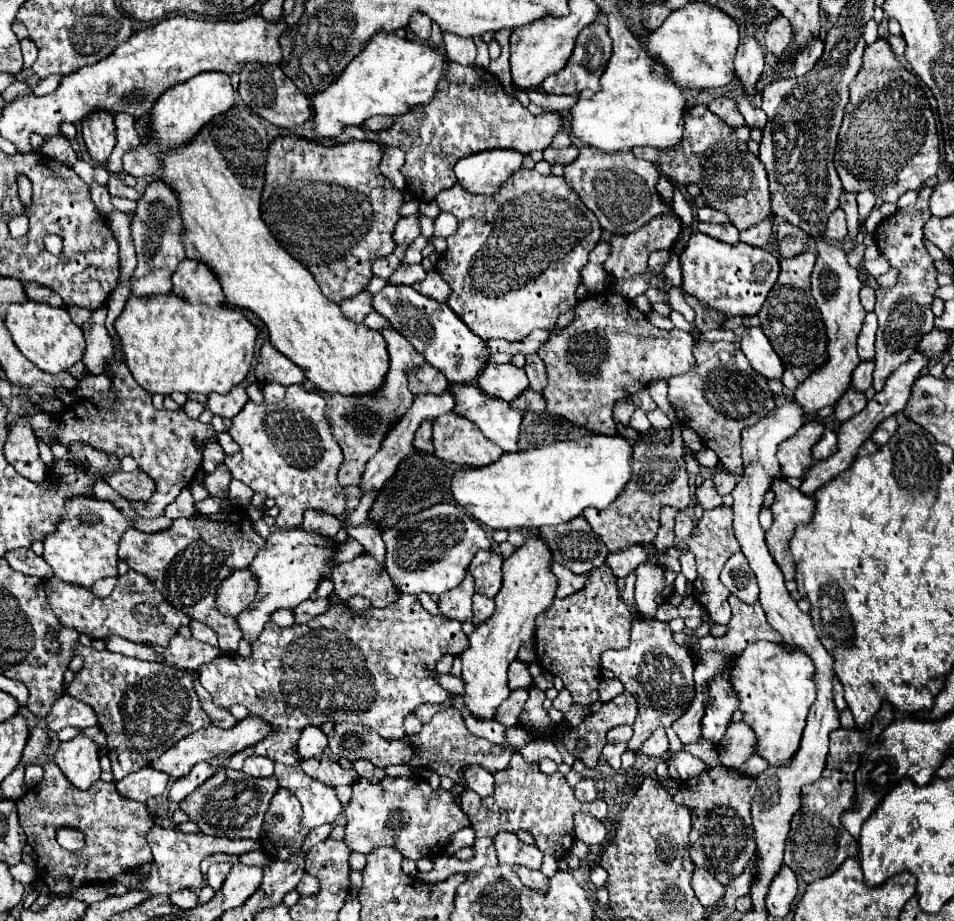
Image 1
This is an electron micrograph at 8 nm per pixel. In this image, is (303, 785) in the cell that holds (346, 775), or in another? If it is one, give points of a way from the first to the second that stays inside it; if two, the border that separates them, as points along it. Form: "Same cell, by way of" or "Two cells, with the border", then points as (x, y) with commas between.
Two cells, with the border (300, 767), (300, 769), (303, 770), (305, 774), (308, 774), (311, 778), (317, 779), (319, 782), (322, 782), (325, 786), (330, 786), (335, 789)

